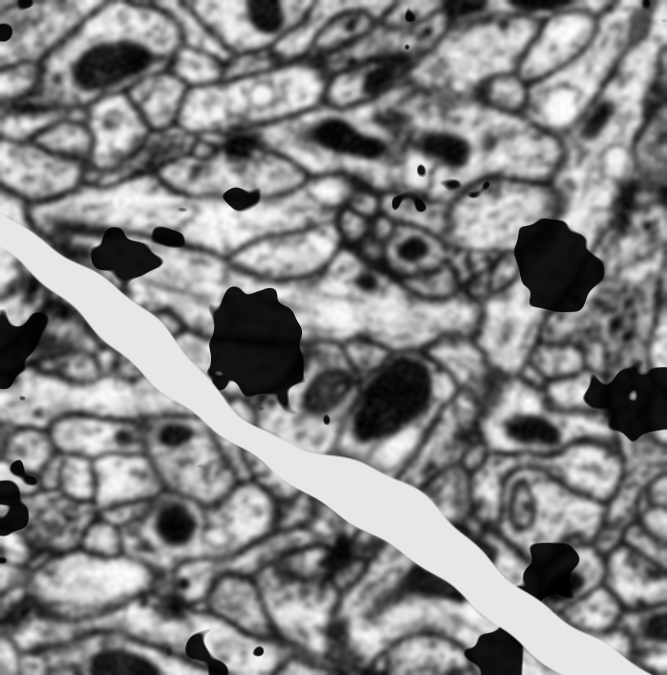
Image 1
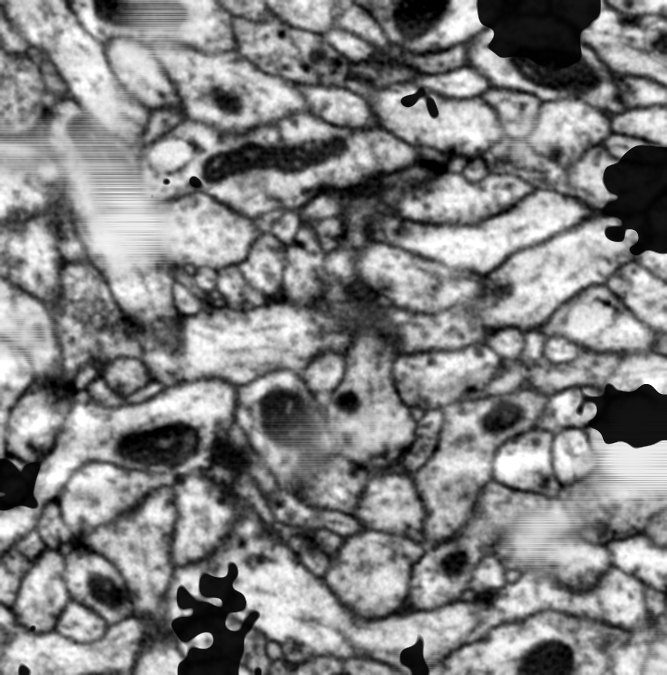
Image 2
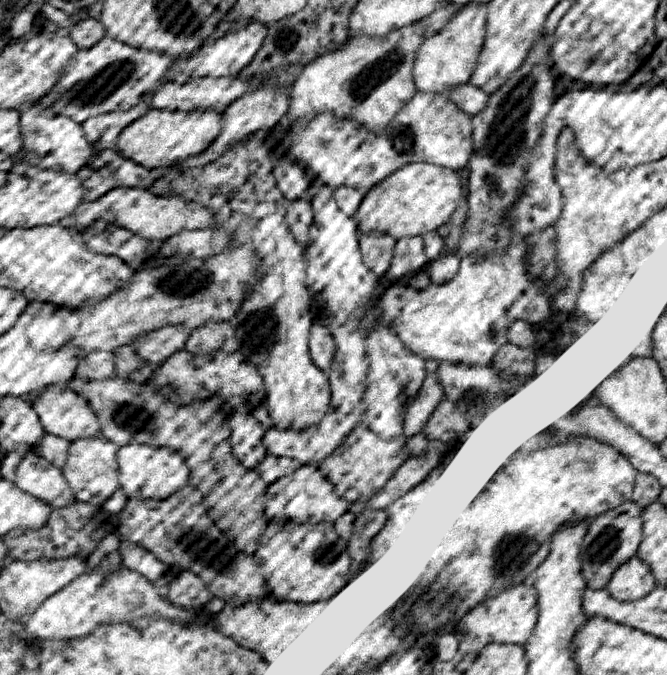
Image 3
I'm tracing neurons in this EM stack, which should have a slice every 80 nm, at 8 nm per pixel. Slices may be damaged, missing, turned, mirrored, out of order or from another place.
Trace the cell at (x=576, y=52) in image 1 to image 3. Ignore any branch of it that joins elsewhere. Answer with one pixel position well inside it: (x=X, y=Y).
(x=446, y=61)

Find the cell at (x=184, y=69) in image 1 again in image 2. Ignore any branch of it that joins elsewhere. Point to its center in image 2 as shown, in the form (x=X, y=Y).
(x=463, y=83)

